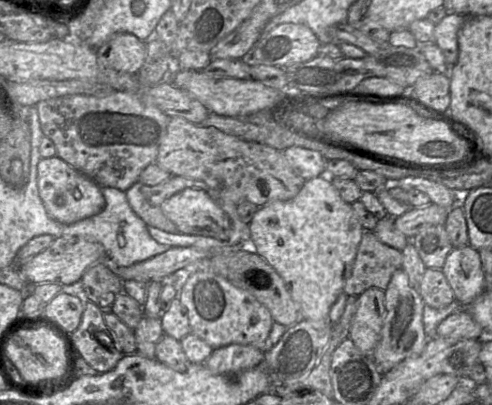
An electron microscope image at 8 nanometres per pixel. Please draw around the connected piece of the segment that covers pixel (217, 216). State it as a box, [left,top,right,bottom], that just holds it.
[161,188,230,240]

